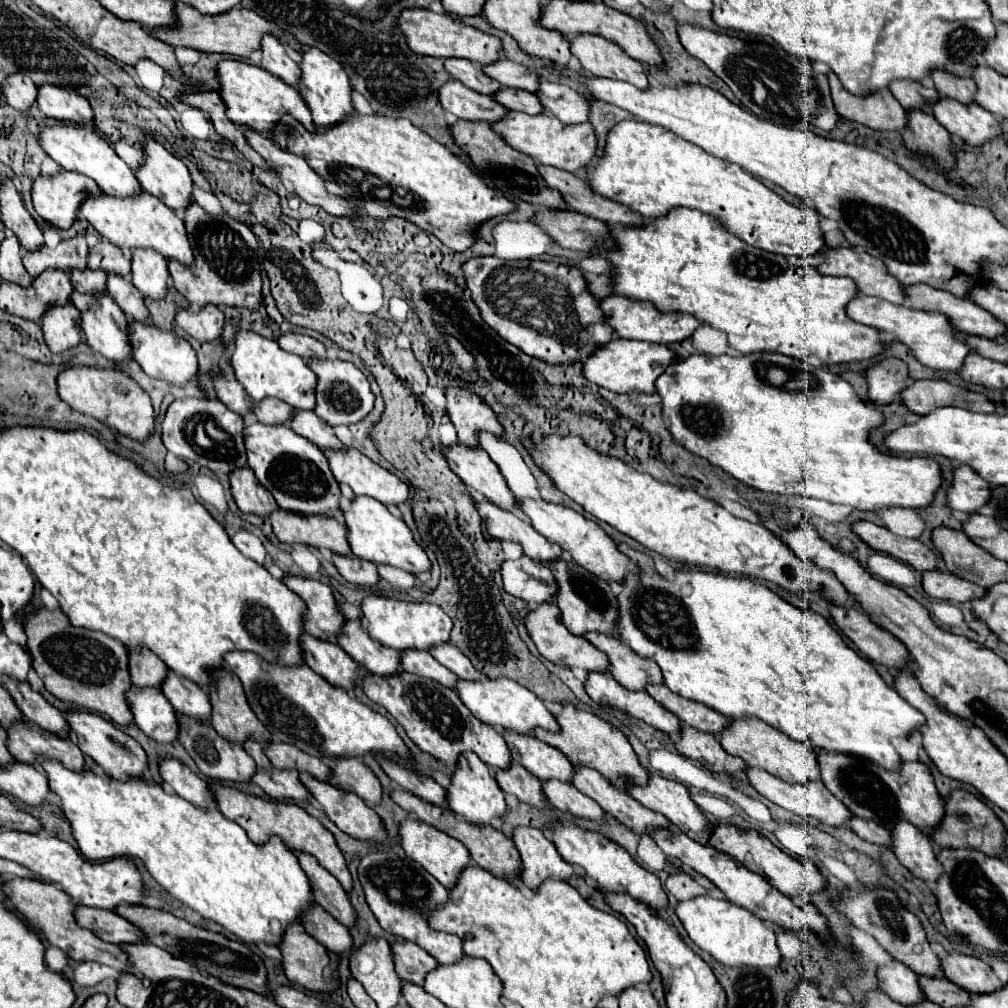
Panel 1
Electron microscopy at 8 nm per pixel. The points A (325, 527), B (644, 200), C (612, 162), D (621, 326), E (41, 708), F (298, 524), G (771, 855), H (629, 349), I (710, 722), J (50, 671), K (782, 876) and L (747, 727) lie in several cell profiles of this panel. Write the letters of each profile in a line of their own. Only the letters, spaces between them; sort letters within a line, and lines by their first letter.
A F
B C
D
E
G K
H
I
J
L

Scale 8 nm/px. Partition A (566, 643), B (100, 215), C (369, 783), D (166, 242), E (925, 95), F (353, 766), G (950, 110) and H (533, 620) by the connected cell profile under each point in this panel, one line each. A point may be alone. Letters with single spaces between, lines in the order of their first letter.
A H
B D
C F
E
G

